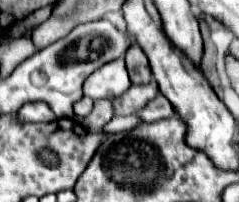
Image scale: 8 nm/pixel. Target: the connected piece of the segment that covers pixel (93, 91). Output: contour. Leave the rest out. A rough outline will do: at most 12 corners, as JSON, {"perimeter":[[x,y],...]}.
{"perimeter":[[113,60],[83,84],[83,96],[117,98],[131,86],[125,62]]}

